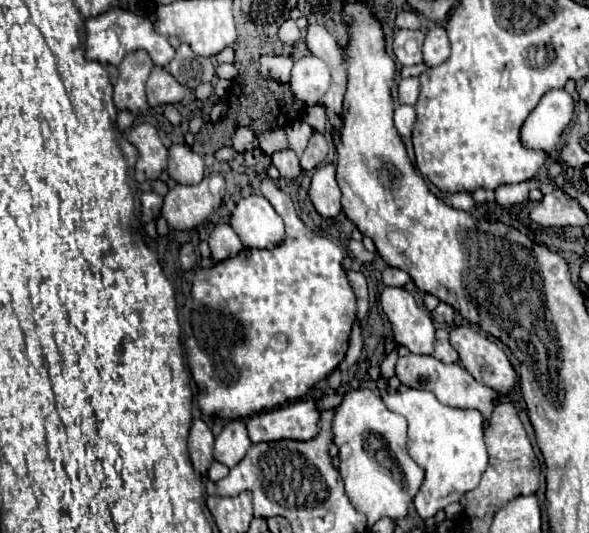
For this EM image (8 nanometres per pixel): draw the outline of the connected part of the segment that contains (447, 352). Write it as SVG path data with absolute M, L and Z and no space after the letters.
M439 328L437 330L437 340L435 340L435 352L433 356L437 360L443 360L445 364L453 364L453 362L459 362L459 354L455 352L455 348L449 344L449 334L447 330Z

